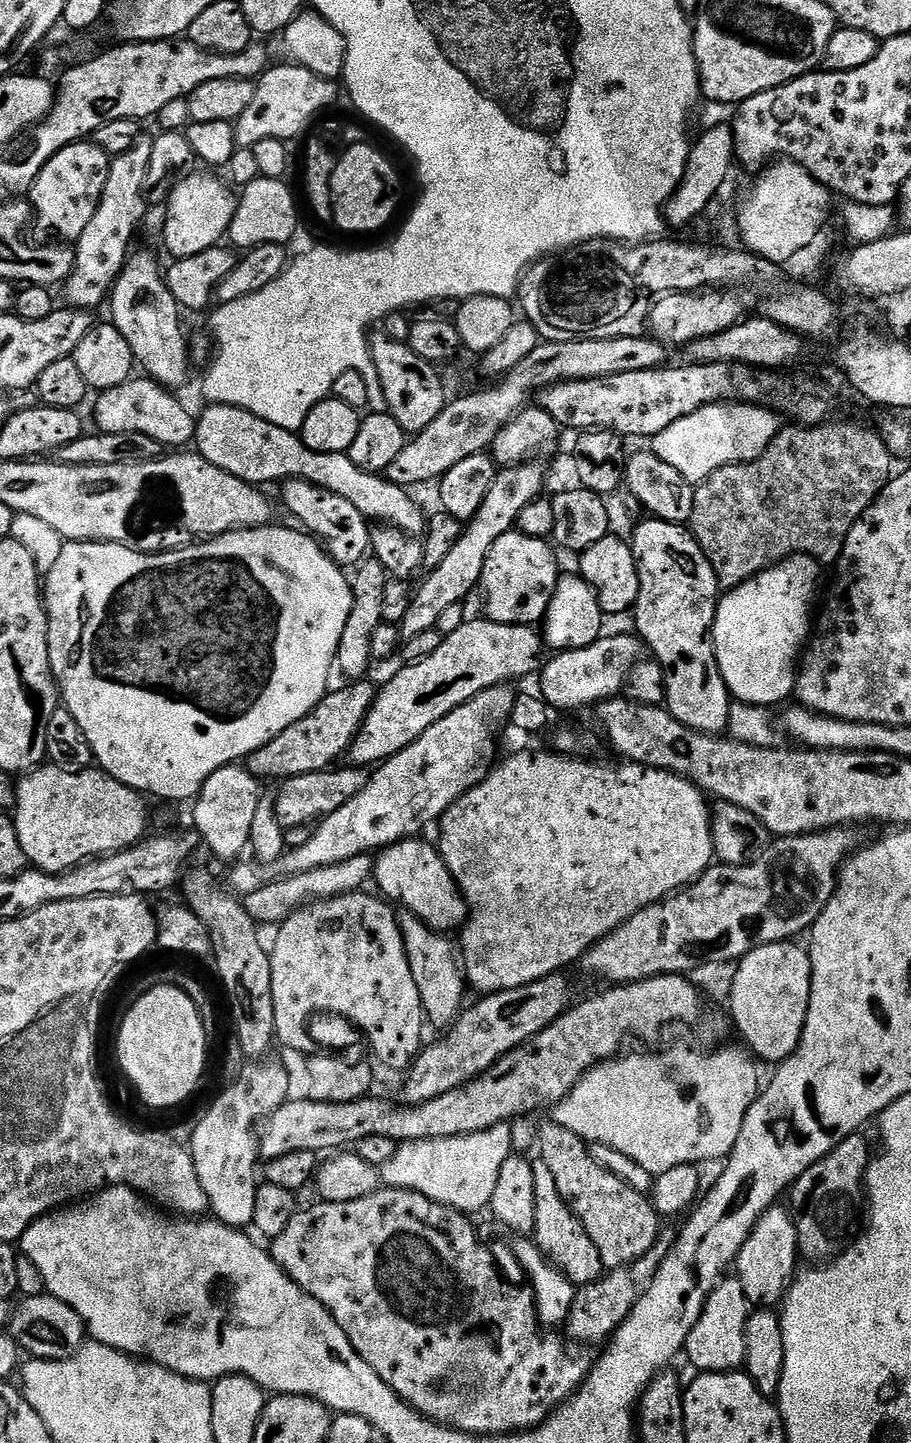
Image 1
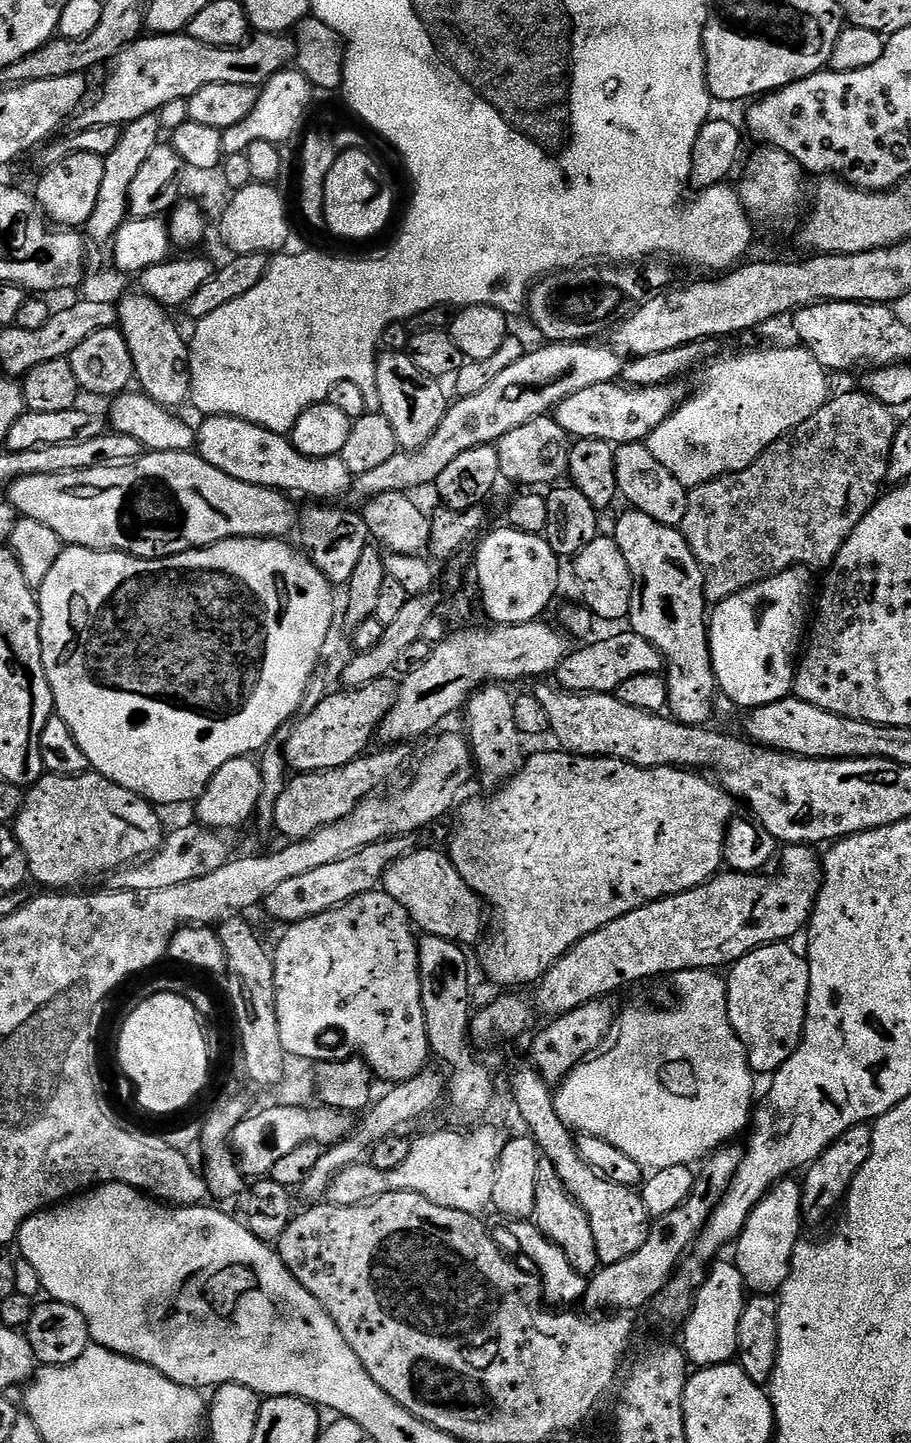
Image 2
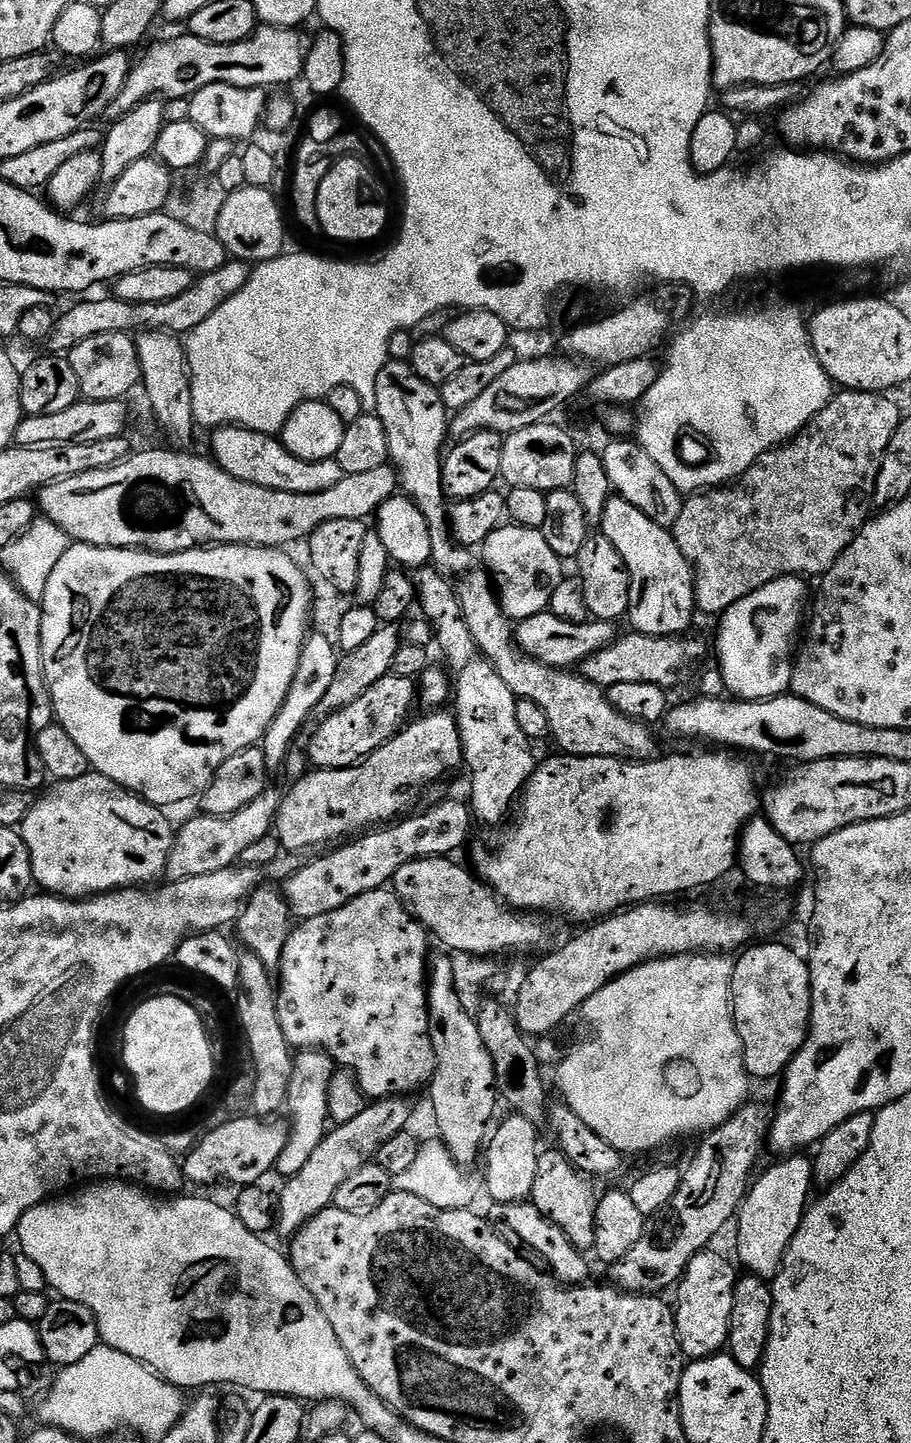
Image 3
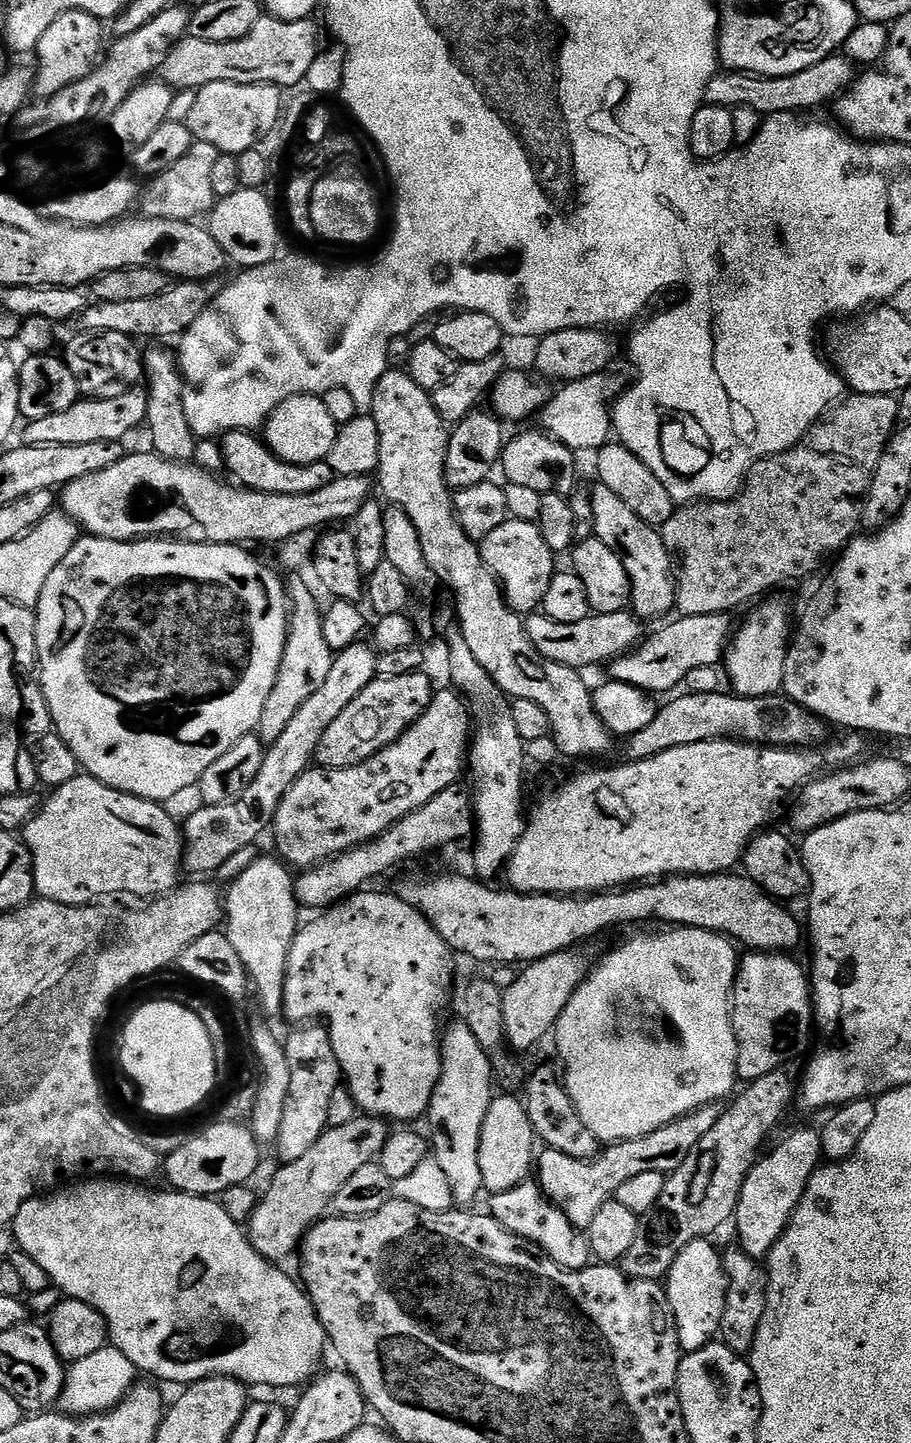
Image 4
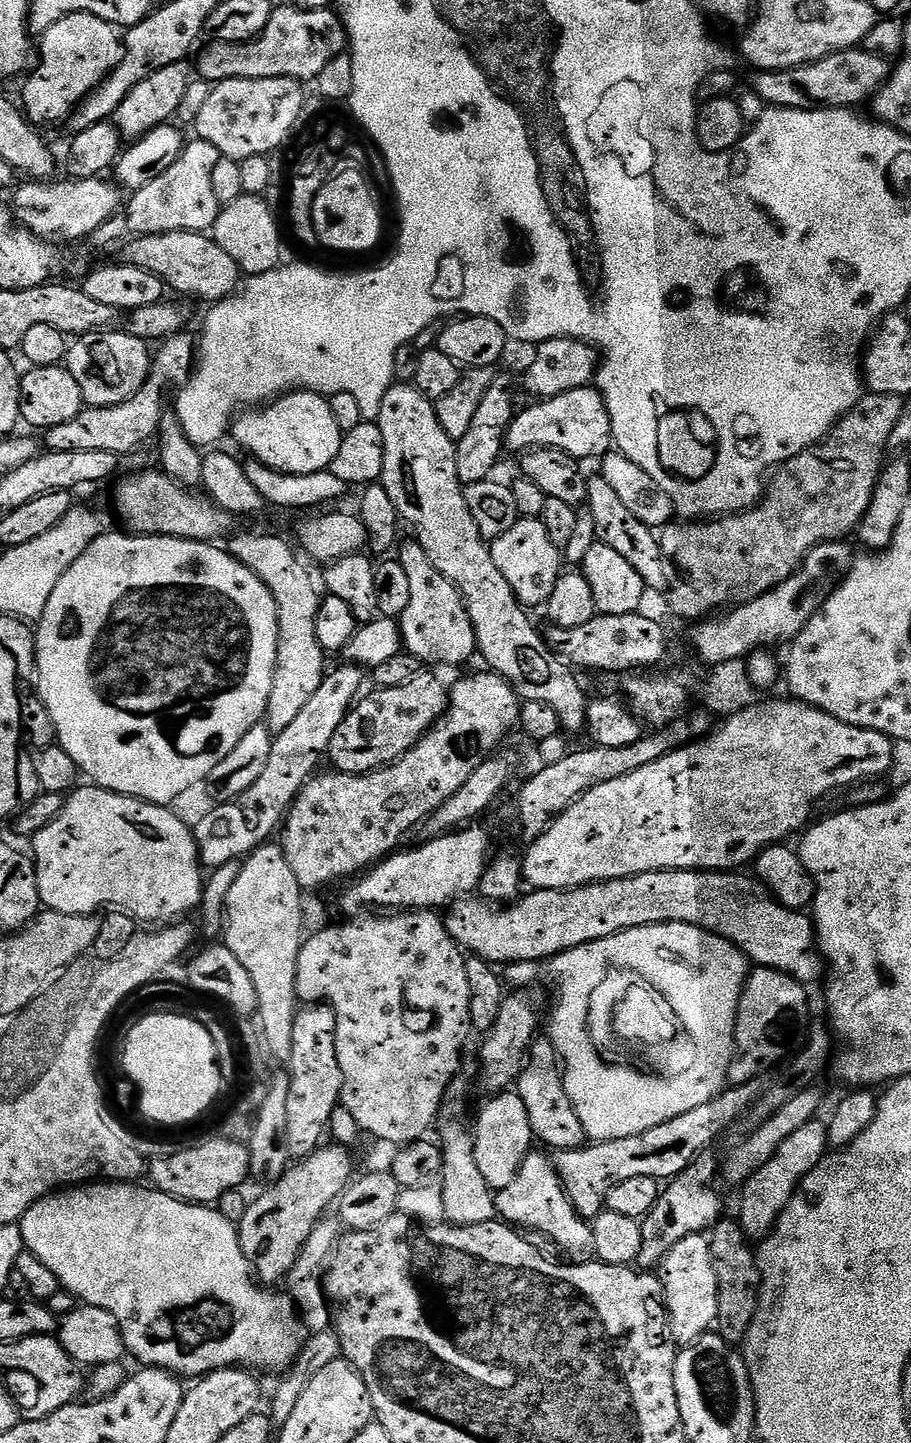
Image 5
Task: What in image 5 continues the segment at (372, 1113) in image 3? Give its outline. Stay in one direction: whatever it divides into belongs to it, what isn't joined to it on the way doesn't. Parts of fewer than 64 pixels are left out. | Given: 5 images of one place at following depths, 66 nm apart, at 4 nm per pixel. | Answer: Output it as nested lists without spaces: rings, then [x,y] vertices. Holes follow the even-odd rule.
[[[336,1142],[330,1143],[329,1148],[320,1146],[315,1149],[313,1156],[305,1158],[301,1164],[293,1163],[288,1171],[279,1180],[269,1183],[268,1188],[248,1209],[244,1217],[238,1220],[240,1233],[240,1245],[246,1254],[246,1258],[252,1263],[254,1275],[261,1285],[276,1286],[285,1279],[292,1267],[296,1265],[296,1259],[300,1251],[304,1249],[305,1242],[310,1238],[314,1226],[319,1224],[328,1207],[335,1205],[340,1199],[341,1192],[348,1187],[353,1179],[352,1160],[348,1157],[349,1149]]]

